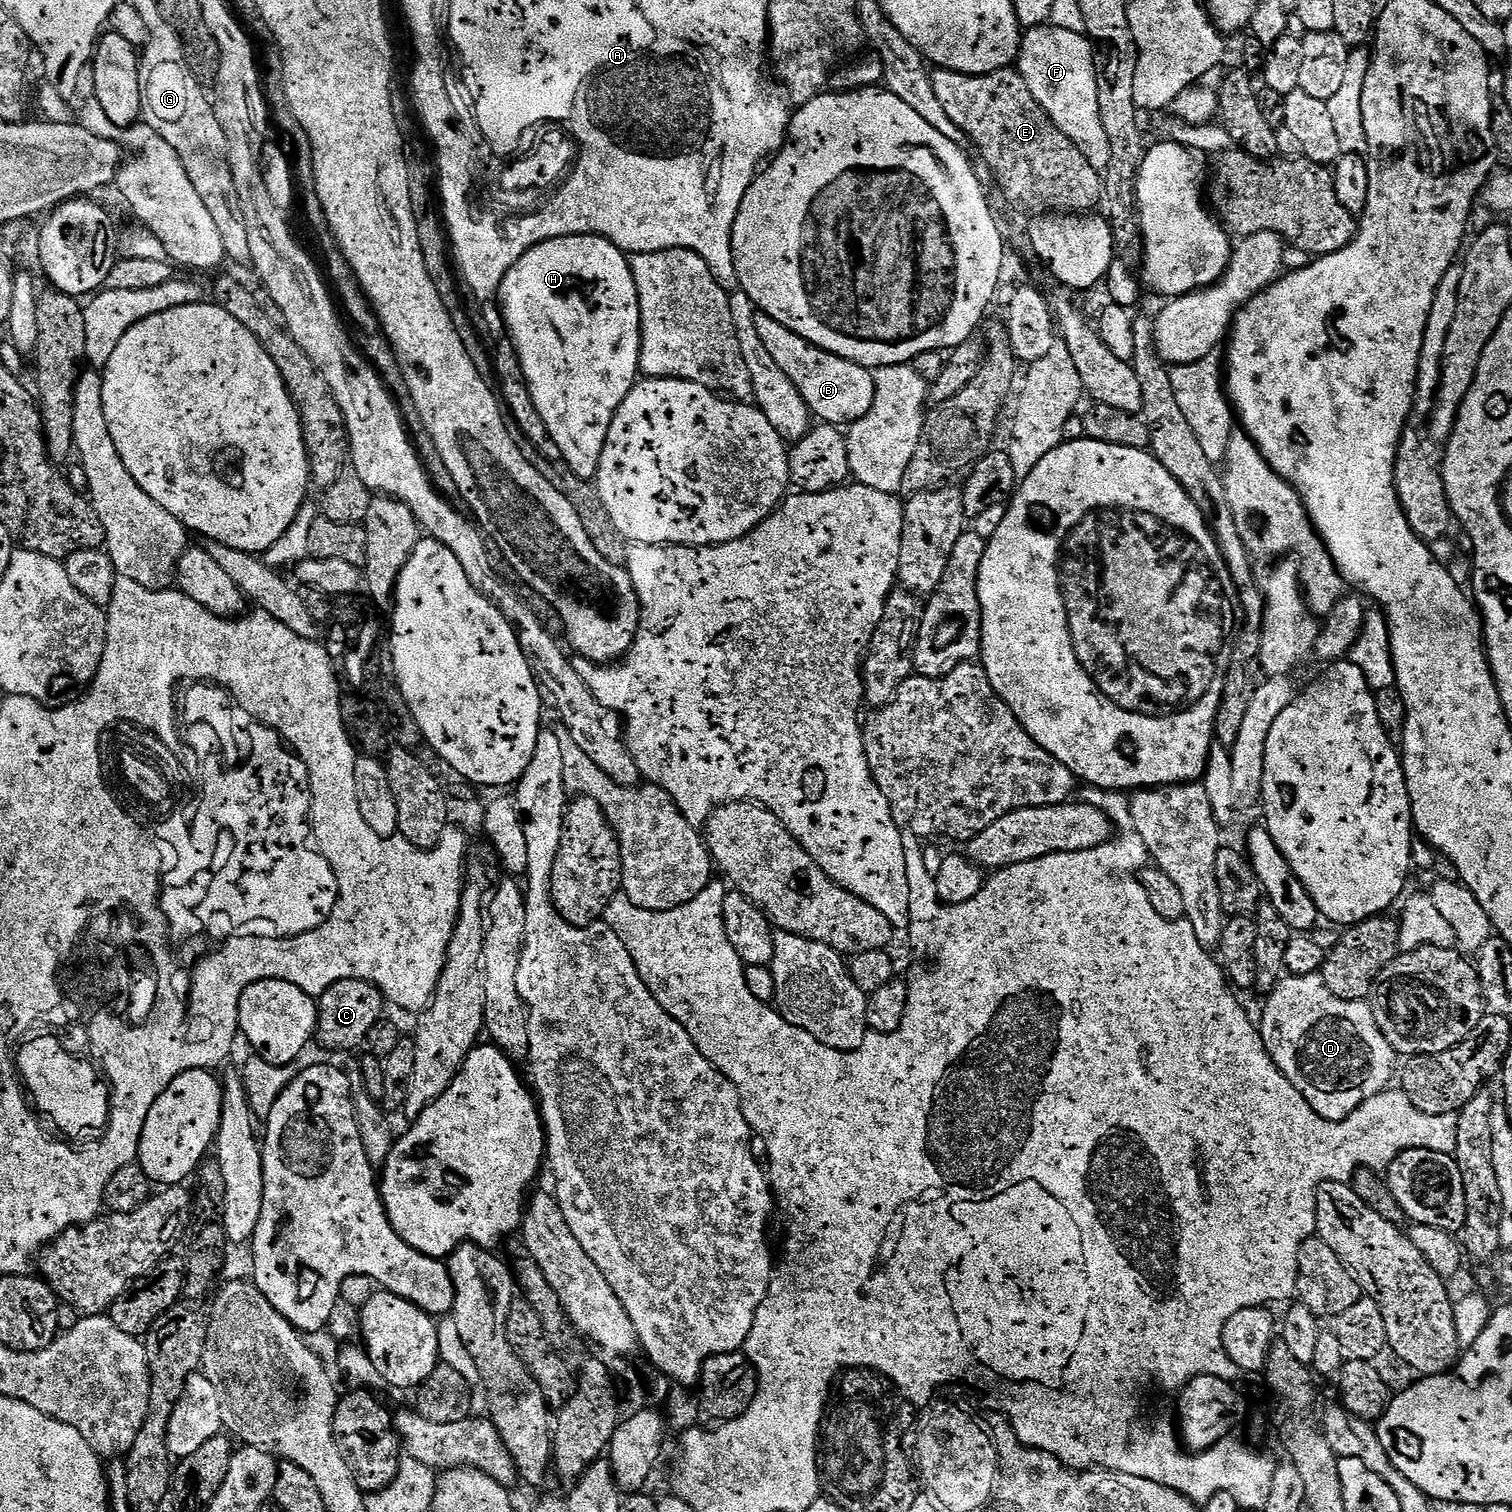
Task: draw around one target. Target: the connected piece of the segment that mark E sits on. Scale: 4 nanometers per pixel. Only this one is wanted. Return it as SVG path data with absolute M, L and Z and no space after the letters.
M1015 67L1003 68L985 76L971 76L970 74L955 72L949 68L936 68L931 73L931 77L932 85L934 86L934 98L938 98L938 103L942 106L942 110L946 110L946 116L950 118L950 122L954 122L956 126L964 131L964 135L969 141L973 140L980 147L980 152L984 155L985 162L992 167L992 172L996 175L994 184L1000 188L1005 196L1009 209L1017 208L1020 212L1028 212L1027 214L1088 214L1099 205L1102 195L1101 173L1096 172L1094 166L1090 166L1090 162L1086 162L1082 150L1078 150L1078 146L1074 146L1070 142L1070 138L1066 138L1066 134L1062 134L1062 130L1058 130L1052 125L1051 118L1042 111L1038 106L1038 102L1034 102L1026 82L1020 77L1020 73Z

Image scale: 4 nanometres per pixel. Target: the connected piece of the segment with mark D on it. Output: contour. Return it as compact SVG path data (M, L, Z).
M1320 974L1285 975L1267 996L1260 1020L1258 1016L1258 1031L1264 1048L1290 1086L1294 1086L1294 1090L1298 1090L1298 1094L1302 1094L1304 1101L1322 1118L1333 1122L1345 1120L1355 1108L1362 1106L1362 1102L1389 1087L1392 1063L1398 1060L1398 1056L1392 1051L1390 1042L1386 1042L1382 1030L1378 1030L1371 1003L1336 998L1326 990Z

